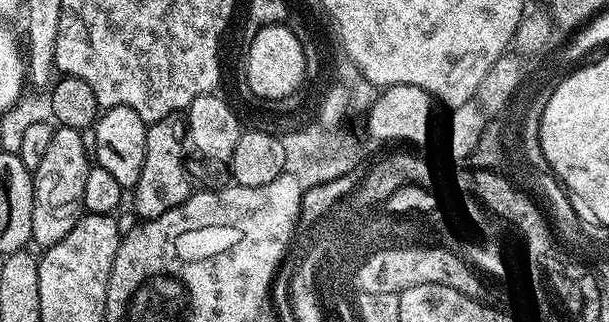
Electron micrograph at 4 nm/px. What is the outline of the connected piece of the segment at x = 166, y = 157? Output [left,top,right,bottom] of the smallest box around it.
[134,115,190,219]

